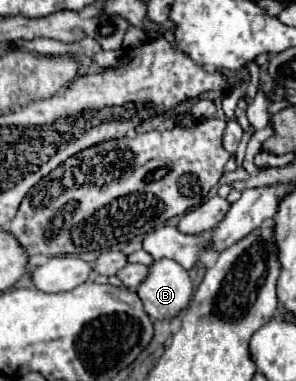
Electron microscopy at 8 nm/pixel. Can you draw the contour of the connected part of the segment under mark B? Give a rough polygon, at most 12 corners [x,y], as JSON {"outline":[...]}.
{"outline":[[154,260],[136,290],[146,314],[178,316],[192,296],[188,272]]}

